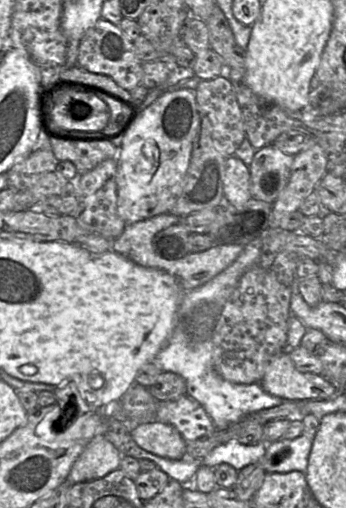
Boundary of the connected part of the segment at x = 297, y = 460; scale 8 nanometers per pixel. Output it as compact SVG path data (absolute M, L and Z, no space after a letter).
M305 434L293 440L280 439L268 443L264 458L264 469L267 473L288 473L299 471L305 473L312 448L313 439Z

